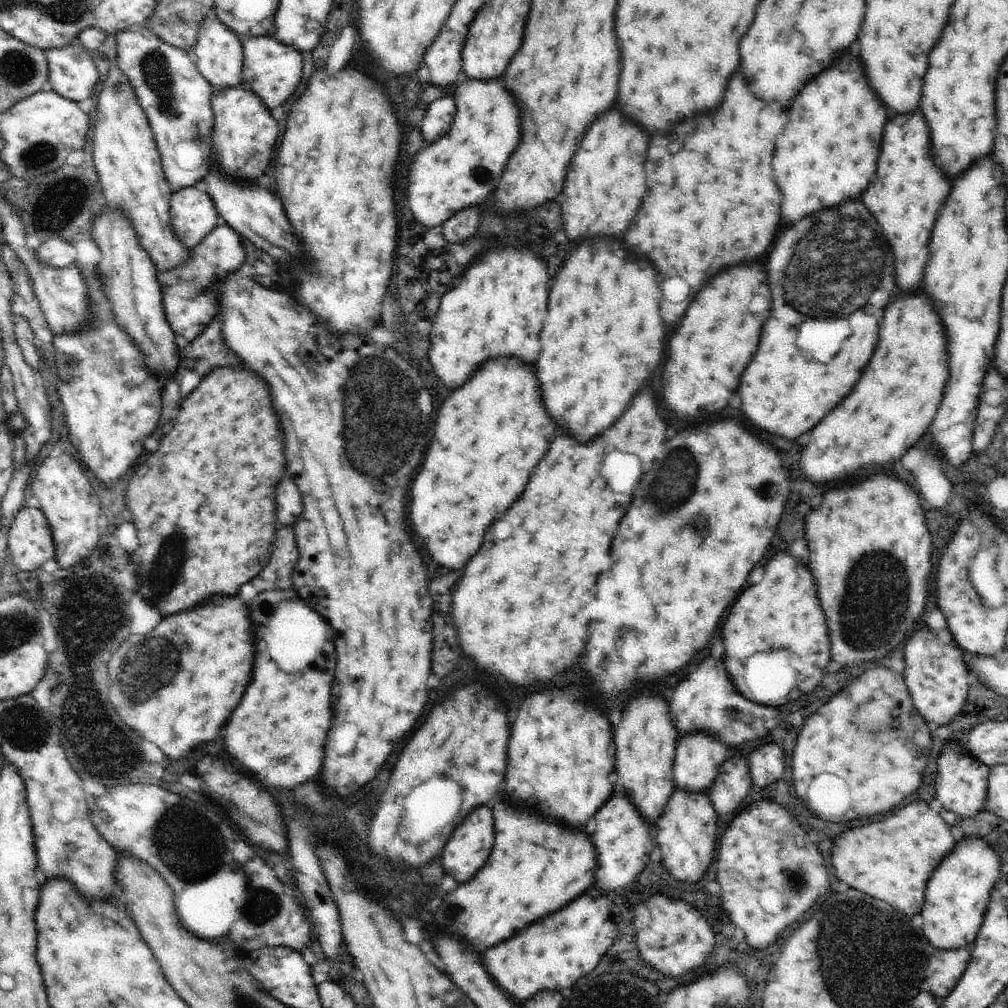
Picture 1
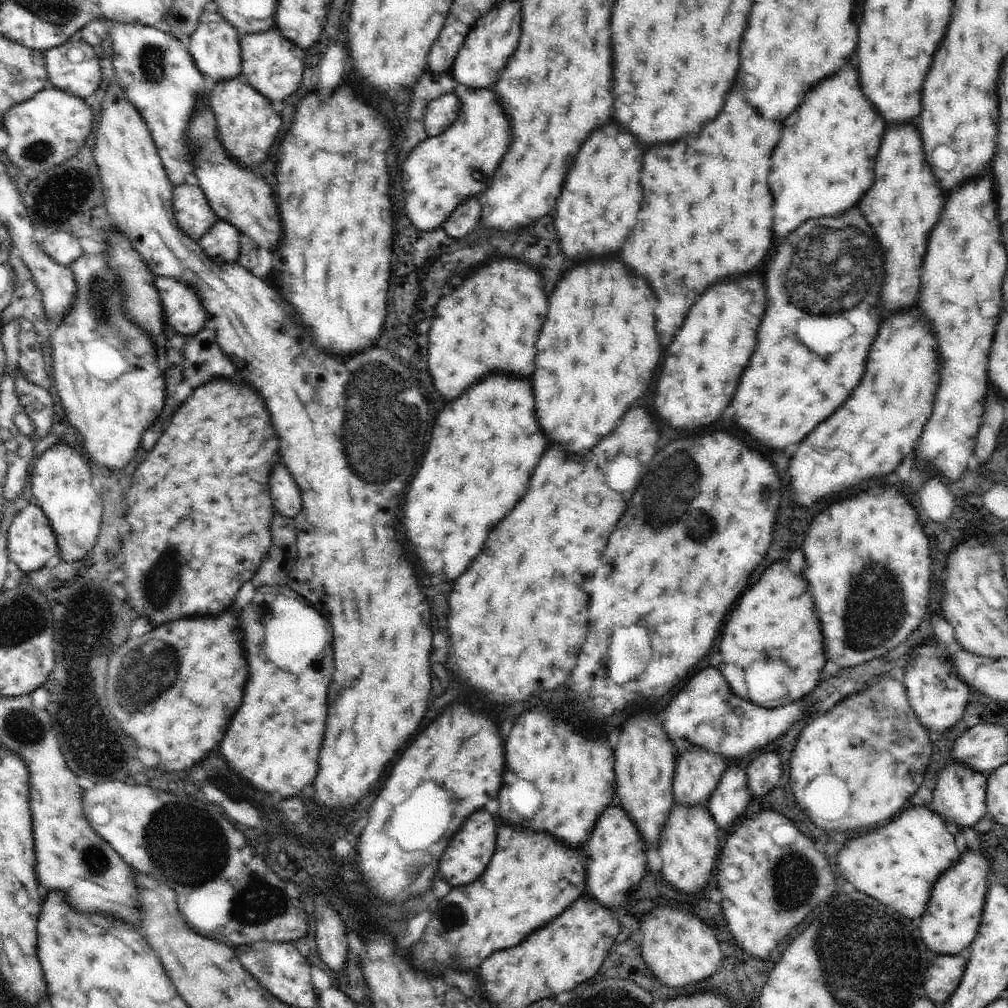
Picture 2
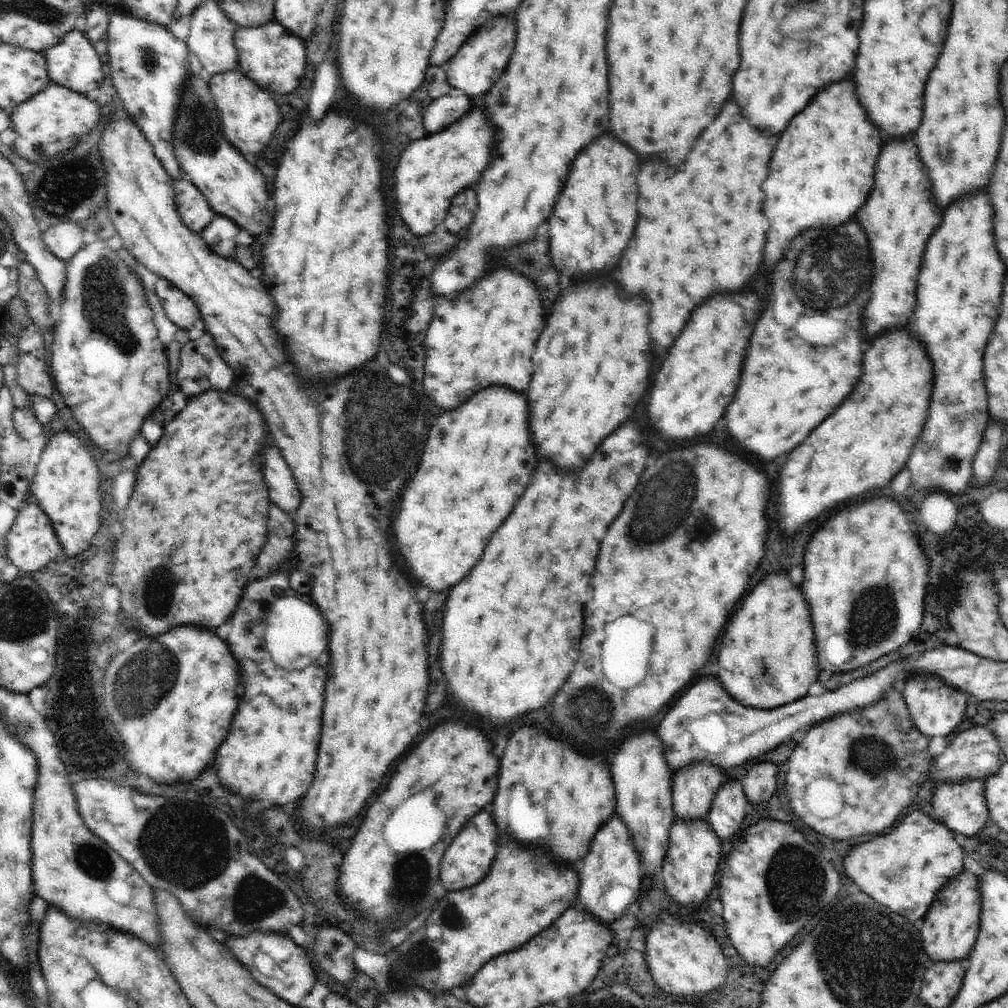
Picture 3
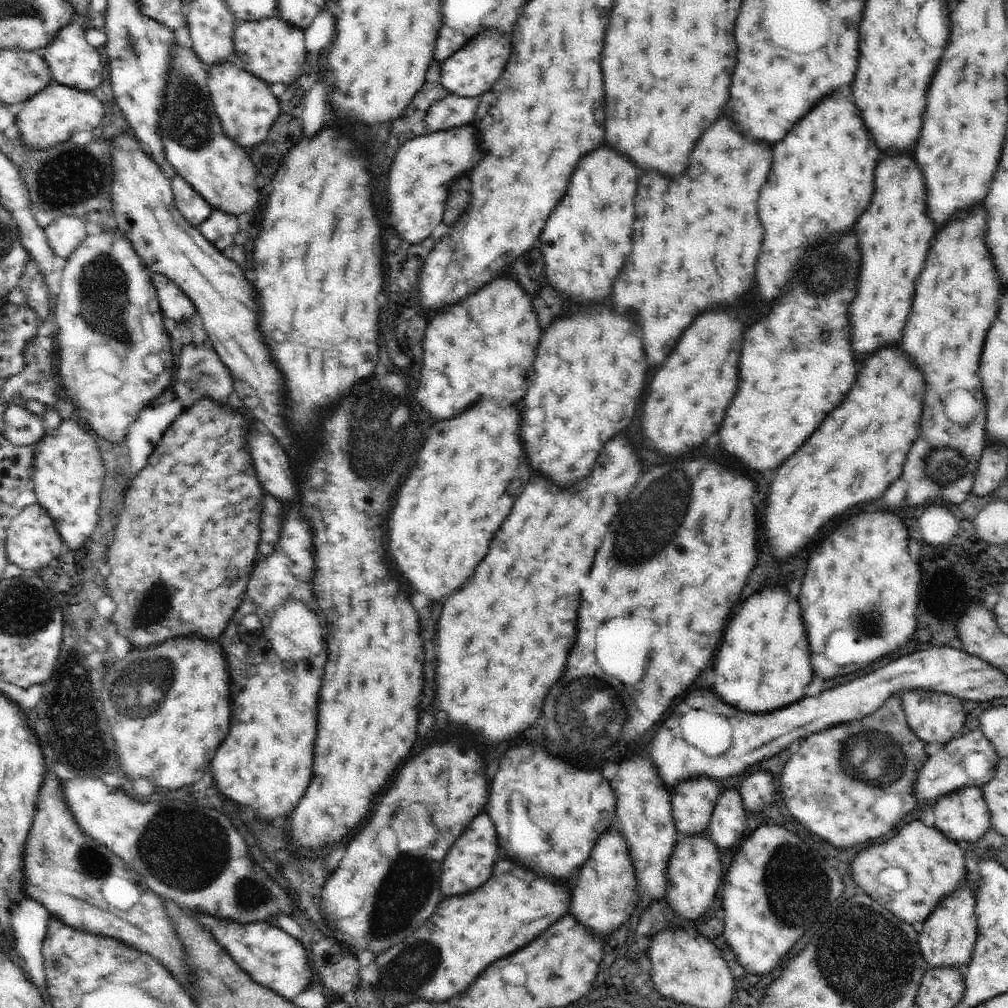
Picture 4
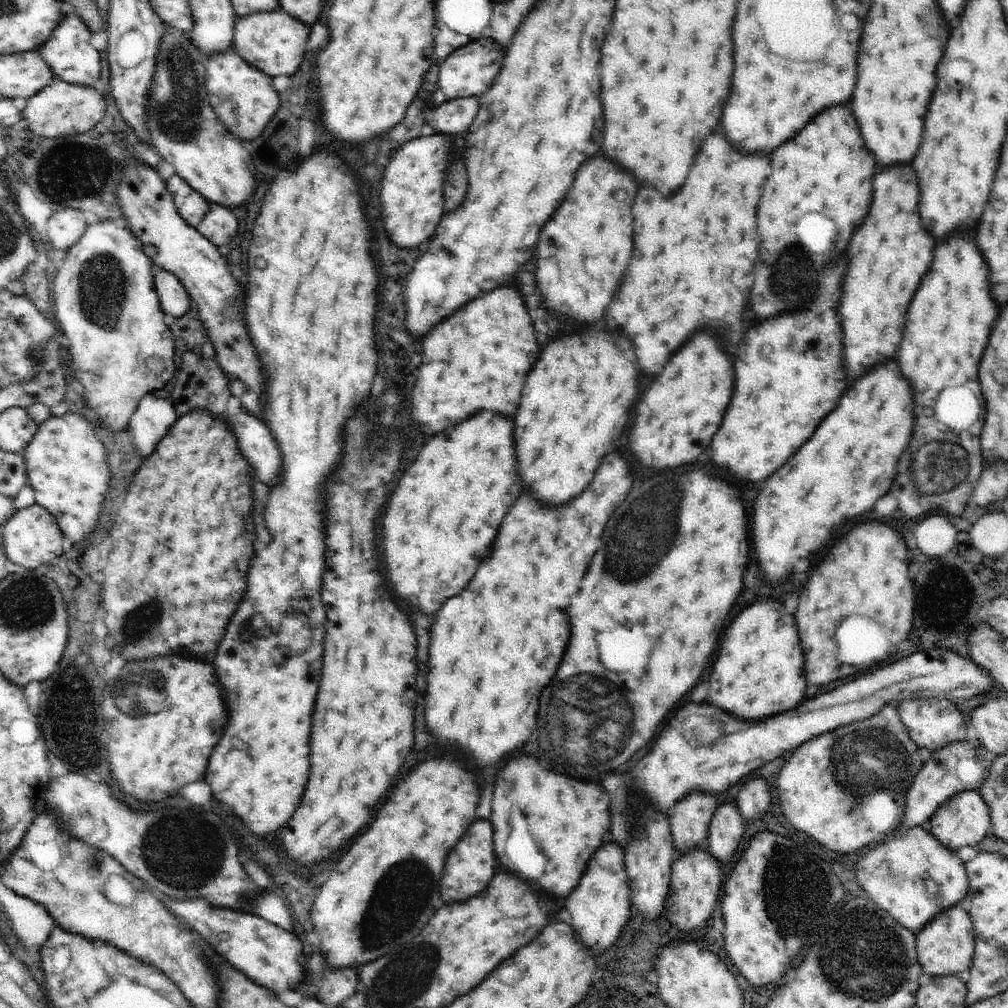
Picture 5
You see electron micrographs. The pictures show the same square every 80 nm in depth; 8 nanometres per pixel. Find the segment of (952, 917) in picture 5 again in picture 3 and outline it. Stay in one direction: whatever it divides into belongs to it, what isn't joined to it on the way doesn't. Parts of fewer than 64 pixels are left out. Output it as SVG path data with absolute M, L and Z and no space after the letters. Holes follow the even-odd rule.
M964 869L958 874L958 878L950 880L937 896L925 914L920 928L924 950L934 963L965 959L976 942L981 922L982 898L980 898L978 876Z

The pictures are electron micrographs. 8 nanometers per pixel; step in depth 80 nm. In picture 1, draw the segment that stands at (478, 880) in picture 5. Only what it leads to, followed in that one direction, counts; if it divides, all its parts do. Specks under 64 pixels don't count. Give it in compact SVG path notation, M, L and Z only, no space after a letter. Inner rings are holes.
M478 806L476 810L472 811L472 814L467 814L468 818L459 824L452 836L450 842L447 842L443 846L442 864L444 864L444 870L448 874L452 874L458 882L466 882L470 878L474 878L474 874L486 864L488 856L490 856L490 850L492 850L492 844L494 844L494 817L493 809L490 810L488 806Z

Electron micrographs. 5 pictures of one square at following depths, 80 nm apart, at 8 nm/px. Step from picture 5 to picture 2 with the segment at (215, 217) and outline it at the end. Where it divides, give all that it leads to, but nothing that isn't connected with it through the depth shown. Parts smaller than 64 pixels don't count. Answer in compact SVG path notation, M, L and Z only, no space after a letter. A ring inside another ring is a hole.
M218 220L198 241L198 246L218 265L237 263L241 253L240 235L235 226Z

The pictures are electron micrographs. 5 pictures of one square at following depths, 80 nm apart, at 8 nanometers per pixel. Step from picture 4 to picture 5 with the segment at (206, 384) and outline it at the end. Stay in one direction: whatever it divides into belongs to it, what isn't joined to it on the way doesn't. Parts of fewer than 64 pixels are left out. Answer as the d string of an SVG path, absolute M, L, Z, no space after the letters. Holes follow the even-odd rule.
M186 351L178 362L178 372L174 378L175 386L169 397L175 404L179 418L188 411L200 408L212 410L218 416L222 416L226 412L226 402L232 395L227 380L224 370L215 358L204 358L195 351Z

